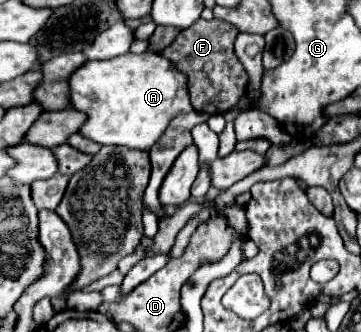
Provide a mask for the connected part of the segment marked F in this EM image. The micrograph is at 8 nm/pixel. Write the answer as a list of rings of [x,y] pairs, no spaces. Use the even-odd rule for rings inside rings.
[[[198,20],[192,28],[180,32],[176,40],[164,48],[166,56],[182,74],[188,78],[188,92],[196,112],[204,114],[224,114],[240,104],[248,88],[248,72],[234,54],[234,40],[238,30],[234,24],[224,20]]]

